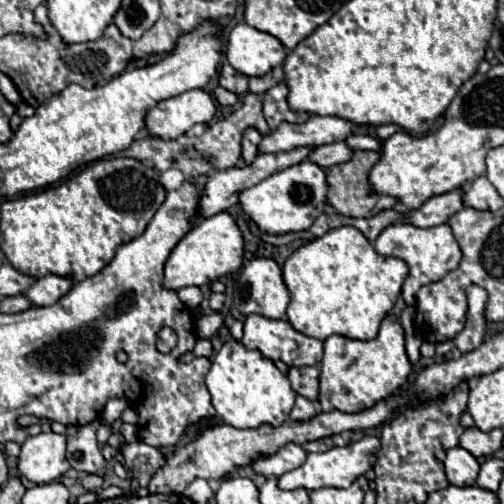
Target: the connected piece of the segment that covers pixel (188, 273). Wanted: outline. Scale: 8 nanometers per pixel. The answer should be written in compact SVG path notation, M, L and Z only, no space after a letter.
M219 212L203 222L195 222L193 228L177 242L165 262L163 288L181 290L185 286L203 286L213 280L239 270L243 262L243 236L235 220L227 212Z

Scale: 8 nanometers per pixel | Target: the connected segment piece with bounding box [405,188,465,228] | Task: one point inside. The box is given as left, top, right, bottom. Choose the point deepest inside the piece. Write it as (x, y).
(437, 209)

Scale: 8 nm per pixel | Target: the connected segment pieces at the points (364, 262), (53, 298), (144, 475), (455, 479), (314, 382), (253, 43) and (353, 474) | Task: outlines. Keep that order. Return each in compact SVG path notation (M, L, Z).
M341 226L297 248L283 264L283 282L291 294L287 318L307 336L325 340L333 334L371 340L381 320L393 308L407 278L407 264L375 252L373 244L355 228Z
M49 274L49 276L43 276L39 280L35 280L25 292L23 296L35 306L49 306L49 304L55 304L69 288L73 286L71 278L63 278L63 276L55 276L55 274Z
M133 442L133 444L125 444L121 450L123 458L125 458L125 468L129 470L129 474L133 478L139 480L139 486L147 486L151 476L163 468L165 464L165 456L159 448L147 446L145 442Z
M461 446L449 448L445 458L445 474L447 480L455 486L471 486L475 484L475 478L479 474L479 462L471 452L463 450Z
M293 366L289 370L289 380L297 394L317 404L317 396L319 396L319 368L317 366L301 366L301 368Z
M235 24L229 38L225 58L245 76L263 76L283 62L285 46L271 34L255 30L247 24Z
M363 436L357 442L351 442L347 446L335 446L327 452L319 454L307 454L307 460L303 466L279 476L279 488L283 490L295 490L299 486L307 490L317 490L323 486L333 486L333 488L349 488L359 476L363 476L369 468L375 464L375 454L381 447L379 438L375 436Z

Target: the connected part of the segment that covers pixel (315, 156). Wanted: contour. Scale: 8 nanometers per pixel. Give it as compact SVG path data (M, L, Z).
M333 142L333 144L323 144L323 146L315 146L307 160L315 162L321 168L331 168L335 164L343 164L347 162L347 158L351 158L353 150L347 148L345 142Z

